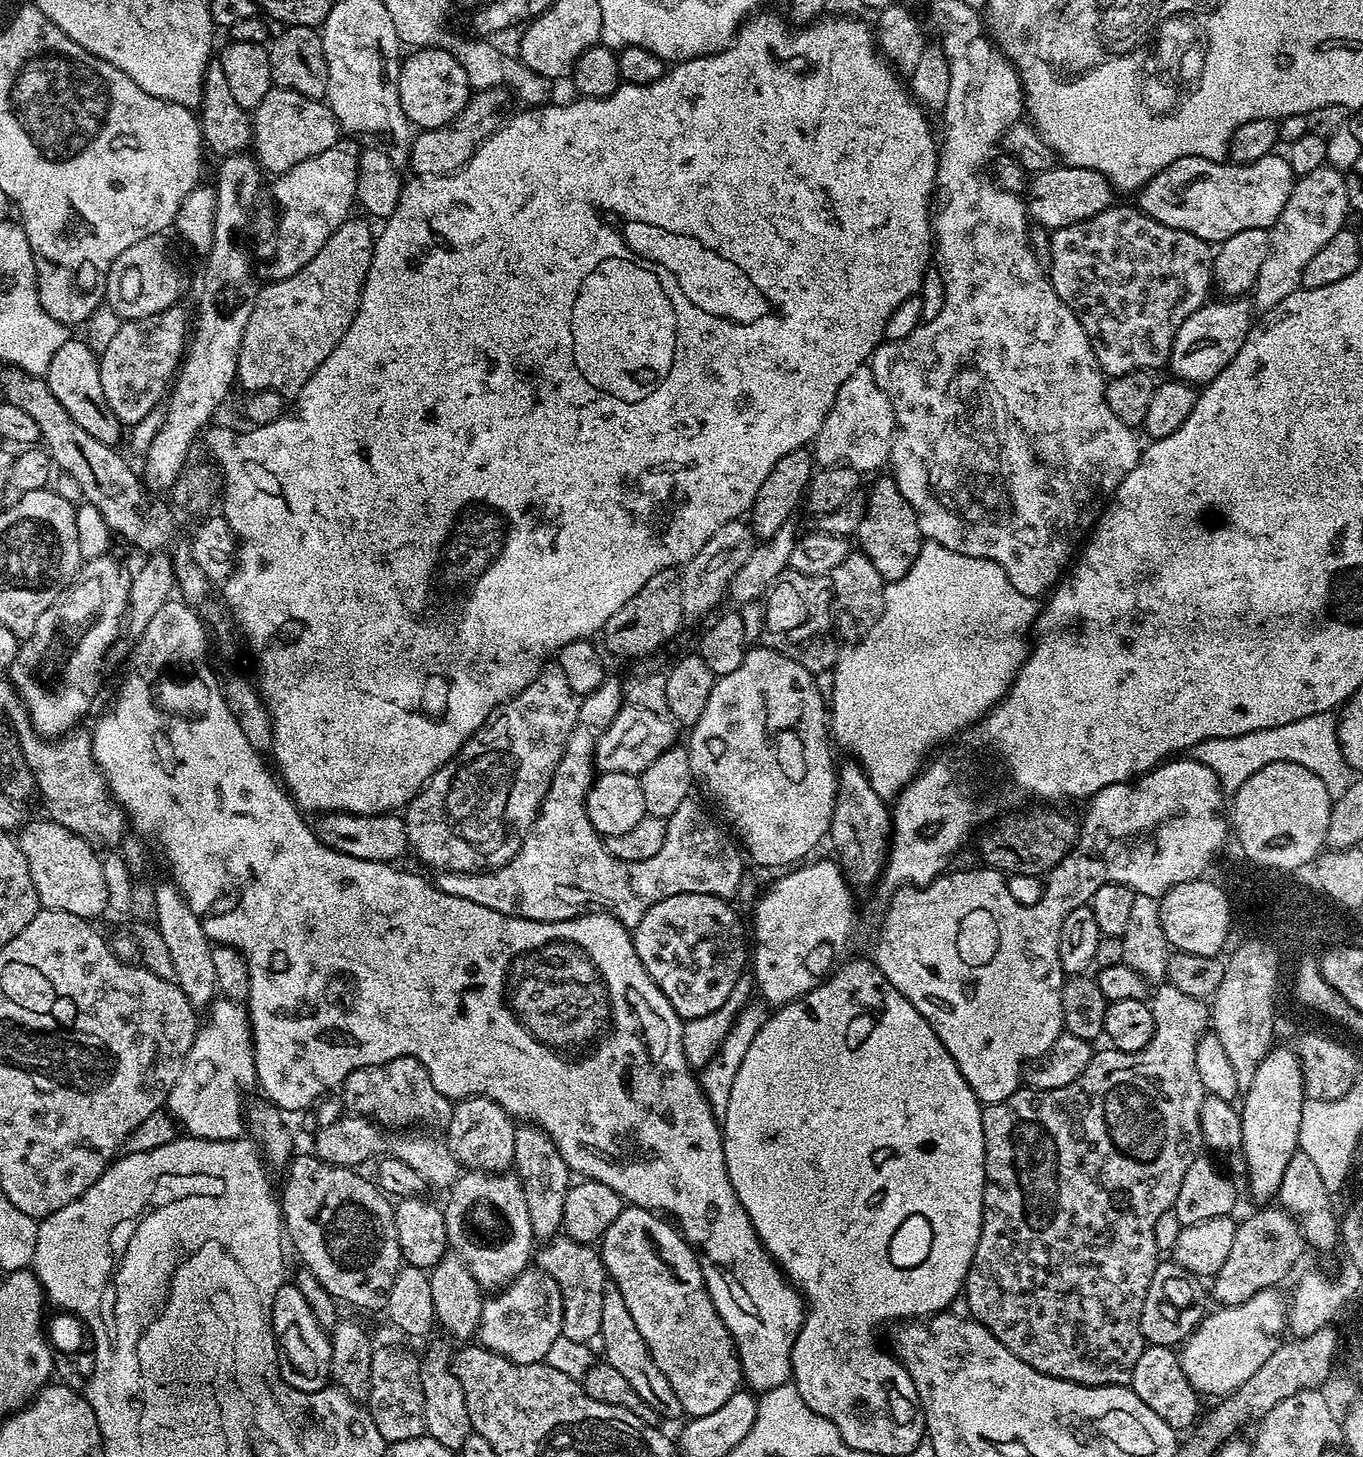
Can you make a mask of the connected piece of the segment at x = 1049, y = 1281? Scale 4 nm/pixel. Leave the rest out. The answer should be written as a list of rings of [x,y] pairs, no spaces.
[[[1165,982],[1151,993],[1150,1007],[1156,1025],[1150,1042],[1142,1050],[1111,1054],[1112,1056],[1093,1055],[1090,1066],[1086,1066],[1084,1073],[1074,1082],[1070,1082],[1070,1086],[1045,1092],[1024,1086],[1002,1103],[989,1104],[982,1111],[986,1181],[984,1228],[980,1231],[978,1246],[972,1252],[968,1277],[964,1279],[963,1299],[968,1299],[968,1308],[972,1311],[969,1312],[971,1319],[986,1326],[986,1330],[990,1330],[990,1334],[994,1334],[994,1338],[998,1338],[998,1342],[1002,1342],[1002,1346],[1010,1350],[1010,1354],[1022,1358],[1026,1366],[1038,1370],[1044,1376],[1075,1384],[1131,1385],[1132,1371],[1134,1366],[1138,1366],[1138,1358],[1146,1347],[1140,1329],[1142,1302],[1146,1298],[1150,1278],[1154,1278],[1158,1263],[1154,1222],[1158,1222],[1160,1215],[1173,1211],[1178,1198],[1178,1186],[1182,1186],[1182,1178],[1186,1178],[1190,1162],[1194,1162],[1201,1155],[1204,1142],[1200,1129],[1200,1111],[1206,1093],[1194,1066],[1194,1054],[1198,1050],[1198,1042],[1210,1028],[1209,1005],[1198,998],[1190,998],[1190,994],[1182,994],[1178,986]]]

